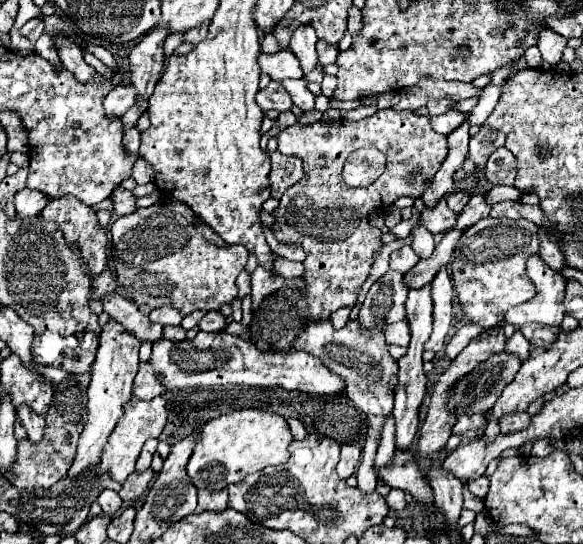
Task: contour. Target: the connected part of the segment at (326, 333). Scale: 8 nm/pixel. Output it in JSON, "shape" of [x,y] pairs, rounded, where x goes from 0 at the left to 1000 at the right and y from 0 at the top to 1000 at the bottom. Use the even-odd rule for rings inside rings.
{"shape":[[[564,586],[561,590],[527,590],[520,612],[509,616],[499,627],[499,642],[516,642],[516,645],[540,649],[547,660],[554,660],[554,667],[571,686],[581,686],[595,700],[595,722],[592,726],[633,770],[630,811],[623,818],[623,847],[619,847],[619,855],[616,855],[616,862],[609,869],[612,884],[616,884],[612,895],[623,906],[643,903],[647,877],[643,877],[643,866],[640,866],[640,847],[643,847],[643,833],[647,833],[647,822],[650,822],[654,789],[660,781],[664,759],[671,759],[671,748],[674,748],[674,719],[678,719],[681,682],[684,682],[667,649],[659,612],[648,605],[640,608],[619,607],[614,586],[595,594],[583,607],[571,605]]]}

